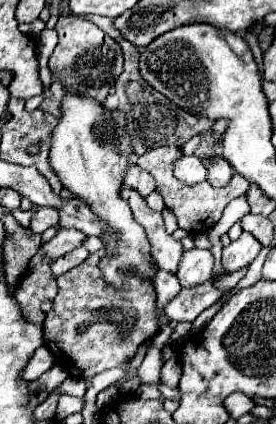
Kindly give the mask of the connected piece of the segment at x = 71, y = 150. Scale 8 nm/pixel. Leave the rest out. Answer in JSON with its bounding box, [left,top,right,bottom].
[50,94,154,288]

